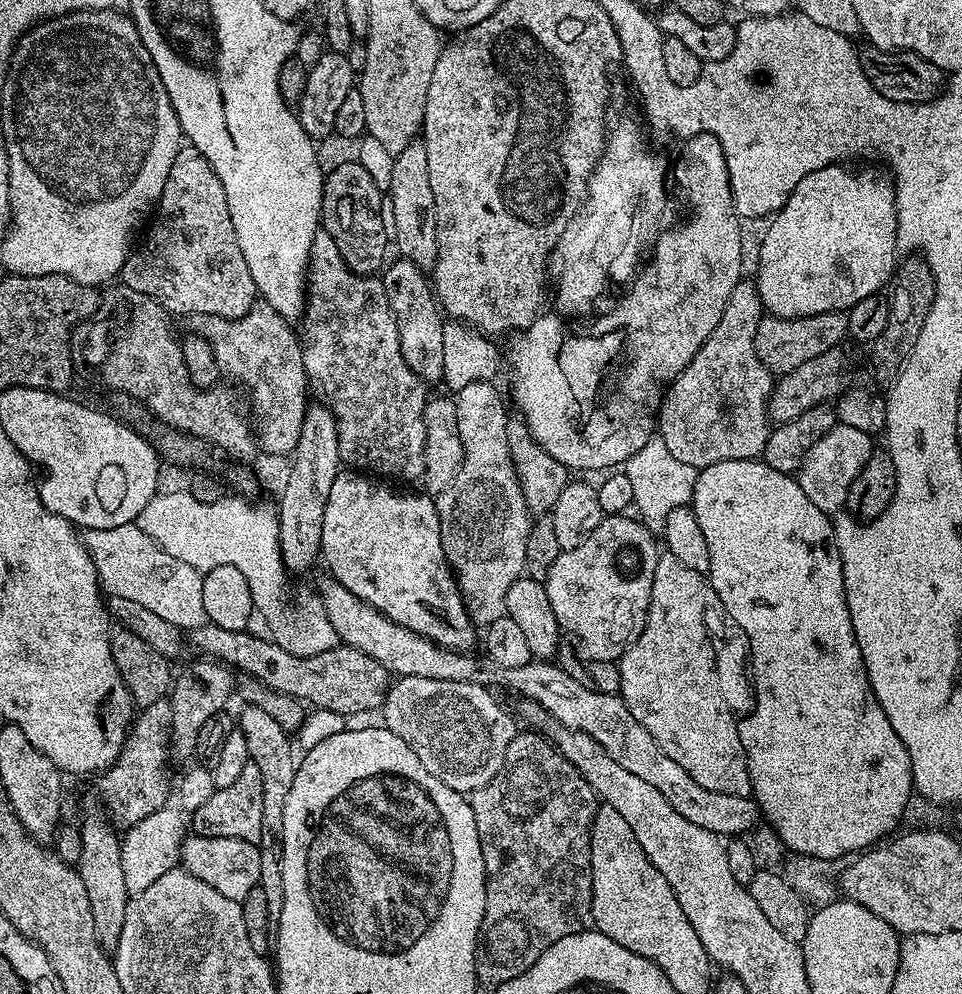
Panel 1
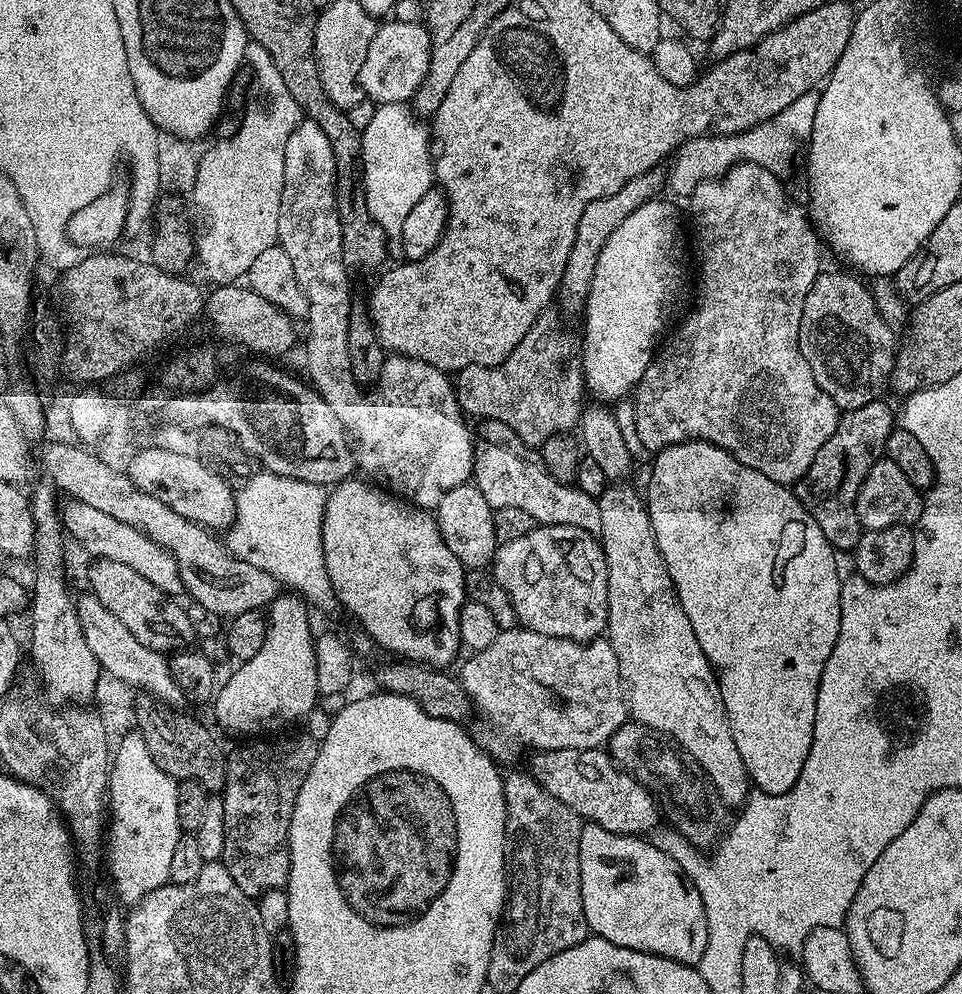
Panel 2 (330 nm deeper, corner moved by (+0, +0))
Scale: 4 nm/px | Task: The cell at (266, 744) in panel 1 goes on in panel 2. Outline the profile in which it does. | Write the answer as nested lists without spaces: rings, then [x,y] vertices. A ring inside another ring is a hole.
[[[102,560],[91,561],[88,568],[88,584],[92,595],[110,610],[142,642],[142,646],[150,646],[150,650],[171,654],[189,647],[188,644],[196,636],[196,628],[188,617],[188,612],[176,601],[175,595],[162,591],[150,578],[142,578],[138,570],[130,570],[130,566],[122,566],[122,562]]]

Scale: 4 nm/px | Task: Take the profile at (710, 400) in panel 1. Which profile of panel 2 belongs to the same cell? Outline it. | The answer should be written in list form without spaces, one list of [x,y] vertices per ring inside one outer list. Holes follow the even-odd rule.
[[[739,163],[732,168],[727,168],[721,176],[712,180],[703,180],[696,185],[692,192],[692,228],[696,231],[696,248],[700,251],[700,289],[695,289],[696,305],[692,313],[680,324],[680,329],[672,336],[668,345],[661,347],[655,353],[642,378],[636,383],[634,397],[634,411],[636,425],[638,426],[638,438],[642,438],[642,446],[652,454],[668,447],[669,444],[681,444],[687,440],[709,440],[714,446],[726,450],[735,460],[750,466],[750,470],[758,470],[758,474],[766,474],[774,482],[785,486],[795,485],[810,470],[810,462],[814,462],[814,454],[822,450],[826,438],[834,434],[842,415],[841,409],[836,403],[814,382],[814,374],[810,370],[810,362],[802,358],[802,350],[798,342],[798,326],[802,322],[802,306],[806,294],[810,294],[810,286],[814,286],[814,278],[822,271],[820,265],[821,239],[811,219],[784,193],[780,185],[781,177],[777,173],[766,170],[757,164]]]

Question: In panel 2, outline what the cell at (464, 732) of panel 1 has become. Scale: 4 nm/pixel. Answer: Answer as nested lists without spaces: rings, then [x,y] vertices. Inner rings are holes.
[[[513,626],[503,629],[486,650],[471,653],[467,658],[469,660],[458,671],[458,679],[472,701],[475,715],[480,715],[478,743],[497,762],[514,759],[520,747],[532,748],[536,752],[559,748],[600,748],[607,745],[629,719],[618,658],[607,639],[581,642]]]

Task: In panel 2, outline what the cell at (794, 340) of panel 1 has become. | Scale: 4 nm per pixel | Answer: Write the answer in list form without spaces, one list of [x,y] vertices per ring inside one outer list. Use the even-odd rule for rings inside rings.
[[[824,270],[814,278],[814,286],[810,286],[810,294],[804,299],[802,322],[798,326],[802,358],[810,362],[814,382],[830,394],[841,410],[866,406],[866,402],[885,395],[884,388],[886,392],[898,351],[898,336],[896,340],[893,325],[885,324],[876,308],[875,295],[859,275],[848,272]]]

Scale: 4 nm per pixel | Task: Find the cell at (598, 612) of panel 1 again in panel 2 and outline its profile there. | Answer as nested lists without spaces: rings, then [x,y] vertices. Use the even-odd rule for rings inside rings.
[[[541,524],[530,534],[514,538],[514,542],[500,544],[496,559],[490,565],[491,575],[497,584],[510,594],[517,621],[533,632],[558,638],[591,642],[605,635],[608,627],[608,571],[604,550],[591,532],[578,526]]]

